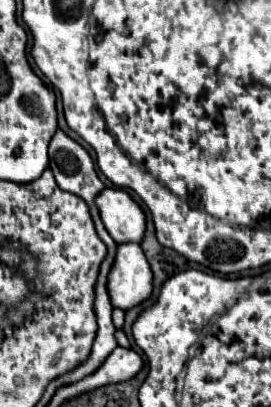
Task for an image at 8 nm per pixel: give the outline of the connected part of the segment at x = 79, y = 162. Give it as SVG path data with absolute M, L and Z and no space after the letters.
M57 130L49 144L49 168L53 170L61 190L73 192L83 200L95 200L95 196L105 188L87 150L63 130Z

